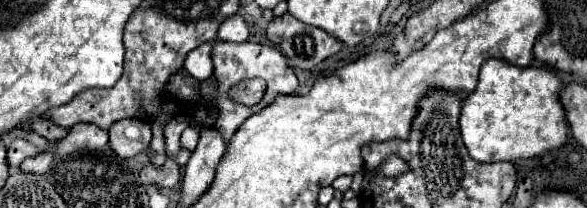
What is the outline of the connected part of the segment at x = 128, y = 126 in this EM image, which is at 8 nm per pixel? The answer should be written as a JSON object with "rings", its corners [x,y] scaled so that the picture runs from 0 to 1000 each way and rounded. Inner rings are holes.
{"rings":[[[239,572],[198,582],[198,601],[191,601],[184,639],[187,639],[187,716],[208,764],[242,736],[245,716],[252,716],[259,678],[256,591]]]}

